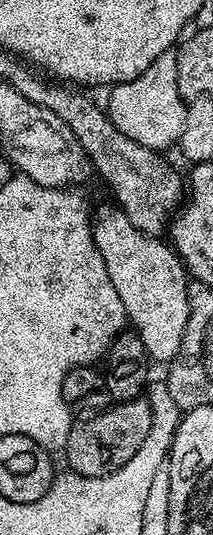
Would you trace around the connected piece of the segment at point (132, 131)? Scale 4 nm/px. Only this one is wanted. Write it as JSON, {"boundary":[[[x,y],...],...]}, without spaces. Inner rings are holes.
{"boundary":[[[174,49],[161,52],[141,76],[128,82],[110,87],[105,105],[105,113],[115,127],[129,136],[138,146],[148,146],[150,150],[164,152],[178,143],[181,132],[185,132],[187,102],[179,95],[177,88],[178,53]]]}

